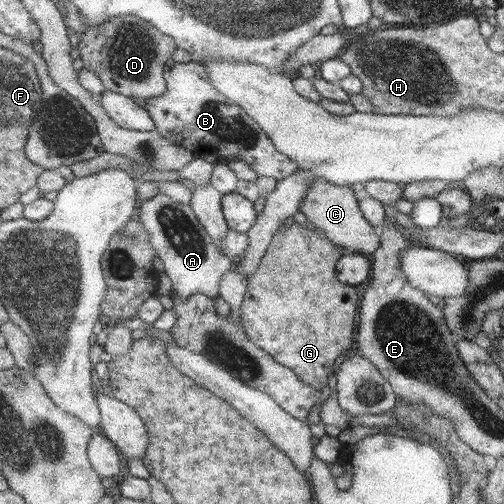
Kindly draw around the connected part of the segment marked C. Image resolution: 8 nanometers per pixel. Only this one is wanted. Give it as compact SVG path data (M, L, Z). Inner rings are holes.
M317 177L311 184L304 204L300 207L302 212L327 238L337 246L345 248L346 254L360 252L361 254L373 254L381 246L382 239L371 223L365 219L360 208L360 202L355 198L355 192L351 186L339 186L325 178Z

